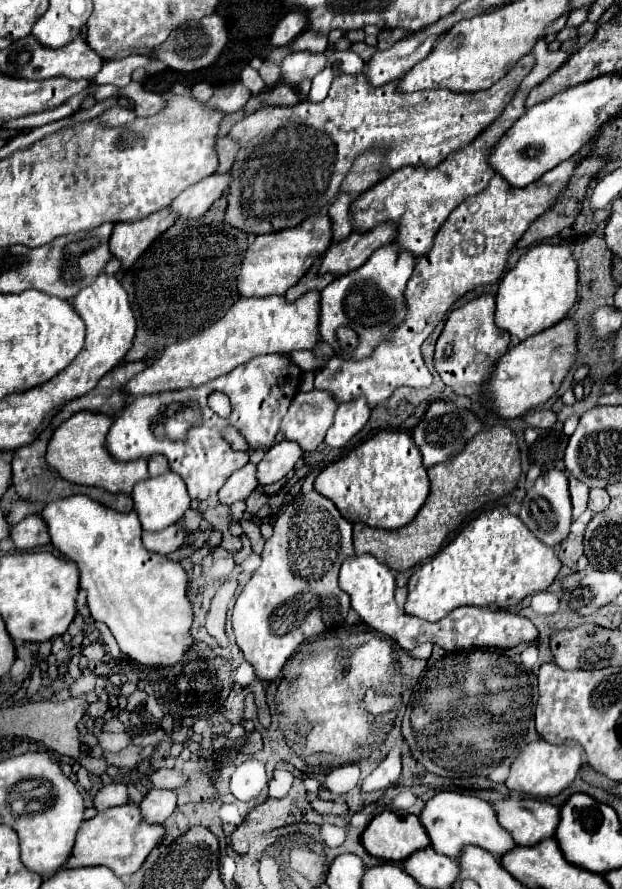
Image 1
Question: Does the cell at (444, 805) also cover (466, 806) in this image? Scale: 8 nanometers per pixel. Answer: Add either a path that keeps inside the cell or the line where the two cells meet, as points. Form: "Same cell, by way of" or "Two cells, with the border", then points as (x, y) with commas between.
Same cell, by way of (455, 803)

